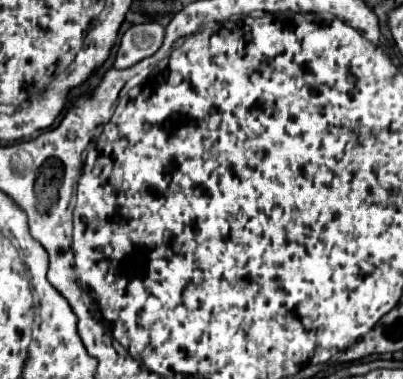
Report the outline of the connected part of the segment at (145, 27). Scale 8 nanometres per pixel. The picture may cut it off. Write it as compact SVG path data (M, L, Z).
M159 23L133 25L123 35L123 41L121 41L121 47L119 47L119 53L113 65L117 69L127 69L139 63L141 59L157 53L163 37L165 37L165 27Z

